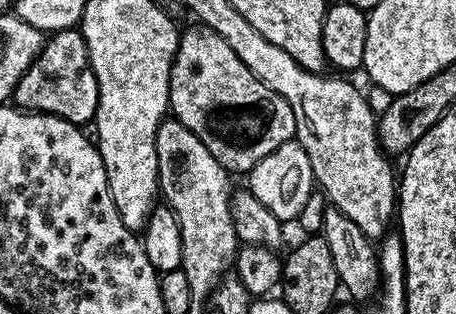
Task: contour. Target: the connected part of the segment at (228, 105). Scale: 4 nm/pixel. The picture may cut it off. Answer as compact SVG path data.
M198 22L192 25L182 29L171 67L170 115L189 126L228 173L250 173L261 158L294 137L293 110L284 96L259 81L229 50L229 42L221 34Z

